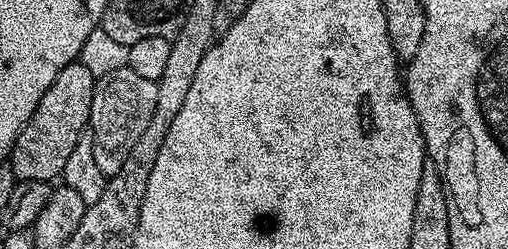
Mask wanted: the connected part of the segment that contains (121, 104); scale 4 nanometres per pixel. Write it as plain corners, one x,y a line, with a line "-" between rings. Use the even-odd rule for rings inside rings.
129,68
108,72
95,81
88,130
92,136
92,156
96,156
96,165
102,174
109,176
124,168
128,152
132,152
136,140
140,140
140,135
144,133
144,128
148,128
152,112
156,112
157,87
156,82
144,80
144,76

